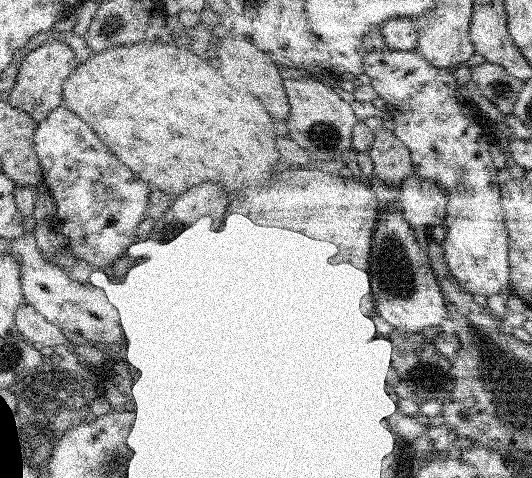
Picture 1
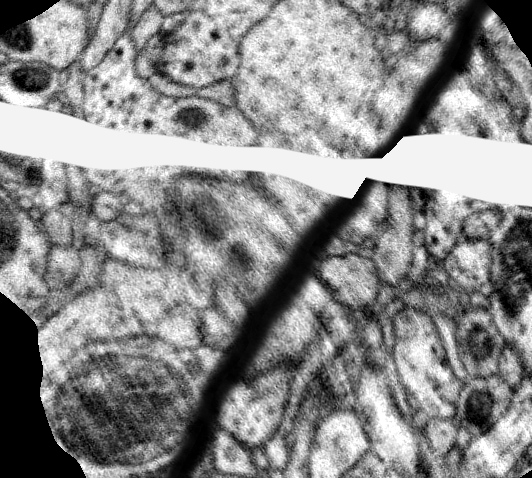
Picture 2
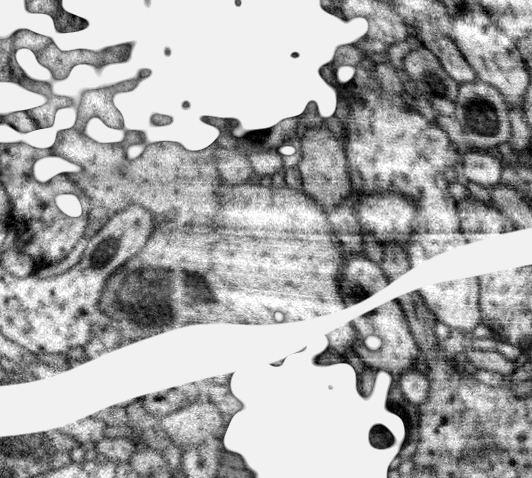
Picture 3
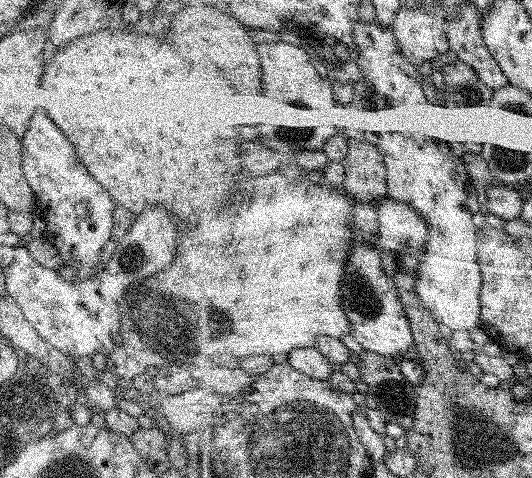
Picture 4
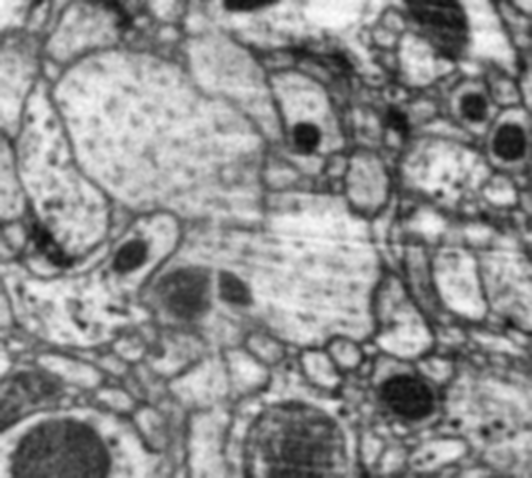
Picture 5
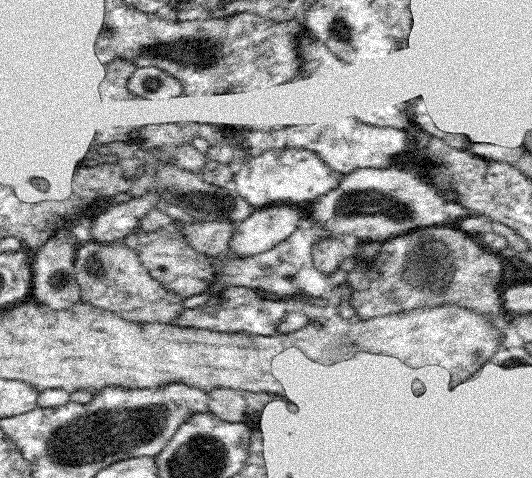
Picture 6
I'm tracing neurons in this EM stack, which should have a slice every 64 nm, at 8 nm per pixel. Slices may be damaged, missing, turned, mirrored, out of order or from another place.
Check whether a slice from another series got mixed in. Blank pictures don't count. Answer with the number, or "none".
6

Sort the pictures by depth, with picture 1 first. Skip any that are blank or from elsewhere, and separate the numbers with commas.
1, 4, 3, 5, 2

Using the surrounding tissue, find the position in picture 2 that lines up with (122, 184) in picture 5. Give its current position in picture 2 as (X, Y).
(257, 81)

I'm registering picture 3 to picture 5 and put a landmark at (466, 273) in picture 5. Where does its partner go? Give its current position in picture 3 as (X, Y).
(462, 285)

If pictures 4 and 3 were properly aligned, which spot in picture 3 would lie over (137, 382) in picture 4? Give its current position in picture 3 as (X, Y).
(131, 407)

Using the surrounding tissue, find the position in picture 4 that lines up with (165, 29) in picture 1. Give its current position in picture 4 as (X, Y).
(123, 13)

